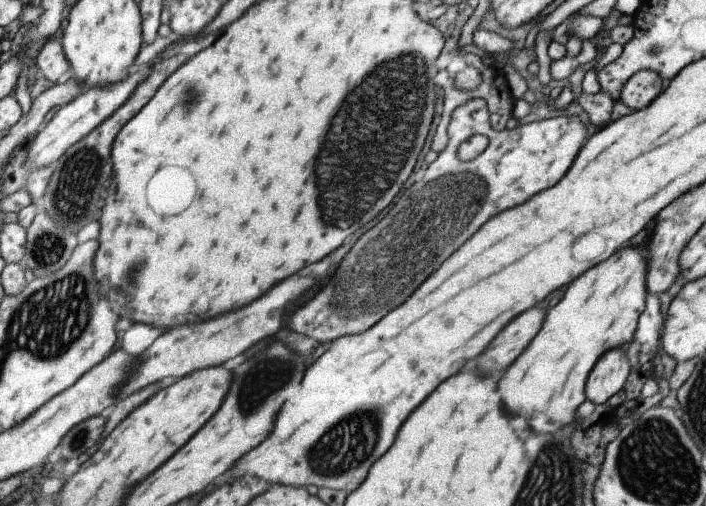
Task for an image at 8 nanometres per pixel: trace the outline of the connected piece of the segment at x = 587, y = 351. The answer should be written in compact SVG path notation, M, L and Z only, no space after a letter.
M646 246L617 250L601 264L575 278L557 306L549 308L539 332L503 372L495 394L503 398L509 416L523 420L527 428L573 424L577 407L586 399L584 386L597 359L609 349L625 347L633 340L638 316L646 300Z

